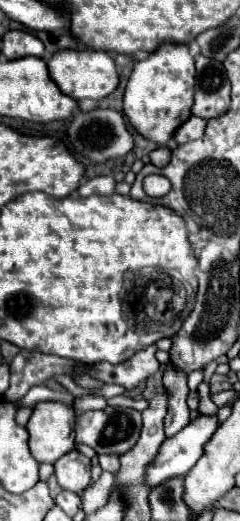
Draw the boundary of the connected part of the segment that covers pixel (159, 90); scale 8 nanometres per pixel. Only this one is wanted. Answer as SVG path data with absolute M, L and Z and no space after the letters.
M161 44L151 56L133 66L131 78L125 88L123 112L131 126L145 138L165 146L175 128L191 114L195 82L195 64L187 44Z

